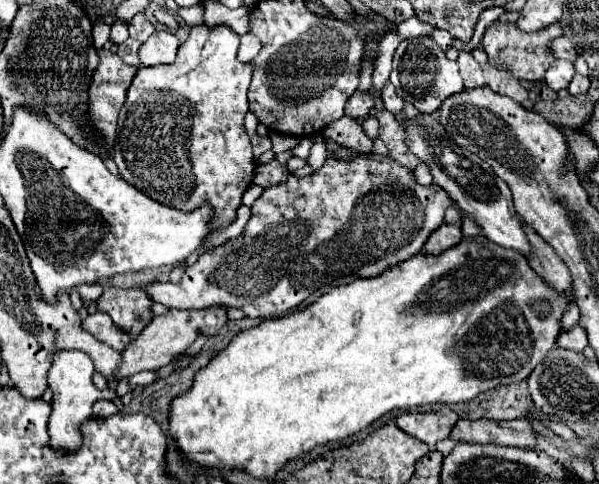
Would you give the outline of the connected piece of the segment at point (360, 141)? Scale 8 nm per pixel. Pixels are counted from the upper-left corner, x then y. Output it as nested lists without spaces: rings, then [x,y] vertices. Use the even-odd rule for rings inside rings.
[[[342,116],[340,120],[332,122],[324,130],[324,136],[332,138],[334,142],[338,142],[354,152],[372,152],[372,146],[374,146],[374,142],[362,132],[360,120],[352,118],[352,116]]]

